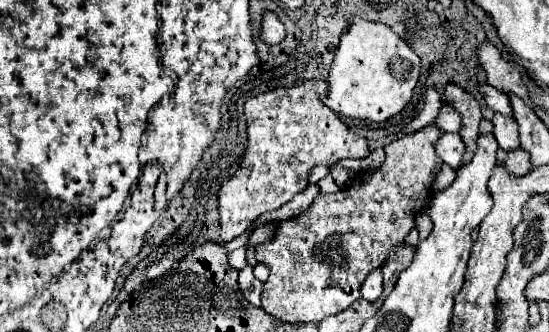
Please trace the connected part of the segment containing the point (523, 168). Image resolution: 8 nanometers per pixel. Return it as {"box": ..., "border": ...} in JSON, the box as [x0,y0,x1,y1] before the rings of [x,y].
{"box":[498,147,532,175],"border":[[[522,147],[516,149],[516,153],[504,153],[502,149],[498,149],[498,161],[504,163],[508,171],[514,175],[526,175],[532,169],[532,163],[528,161],[528,153],[524,153]]]}

